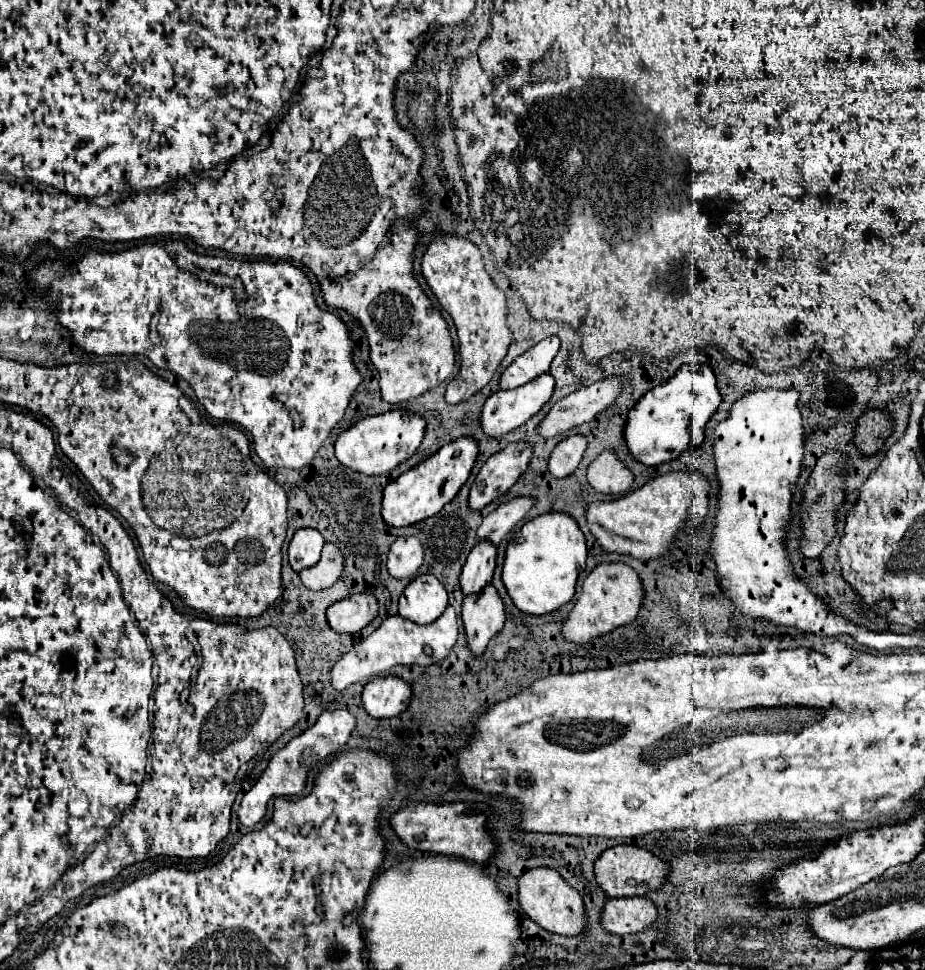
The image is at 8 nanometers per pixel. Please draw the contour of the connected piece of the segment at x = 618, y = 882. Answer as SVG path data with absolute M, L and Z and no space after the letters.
M616 845L608 851L604 851L596 863L594 863L594 873L596 881L604 889L608 897L636 897L636 895L646 895L646 891L656 891L668 881L670 867L656 857L654 853L636 847L636 845Z

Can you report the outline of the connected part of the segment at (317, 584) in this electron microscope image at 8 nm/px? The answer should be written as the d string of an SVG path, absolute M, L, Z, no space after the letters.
M326 543L322 549L322 559L314 567L300 571L300 579L308 589L320 591L332 587L340 579L342 571L344 571L344 553L334 543Z

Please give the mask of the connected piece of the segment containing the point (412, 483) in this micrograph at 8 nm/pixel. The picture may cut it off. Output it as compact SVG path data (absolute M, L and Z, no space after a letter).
M470 435L460 437L460 439L444 445L440 451L430 455L420 465L402 473L396 481L390 481L388 487L384 489L382 517L396 527L404 527L404 525L412 525L416 521L436 515L446 503L450 503L456 497L460 487L466 483L466 479L474 467L474 461L478 457L478 451L480 451L480 447L474 437L470 437Z

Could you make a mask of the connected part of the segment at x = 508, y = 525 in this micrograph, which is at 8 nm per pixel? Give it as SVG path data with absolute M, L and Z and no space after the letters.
M522 495L508 503L502 503L496 511L484 517L478 529L478 539L490 539L498 545L514 529L514 525L534 507L534 503L536 499L530 495Z

